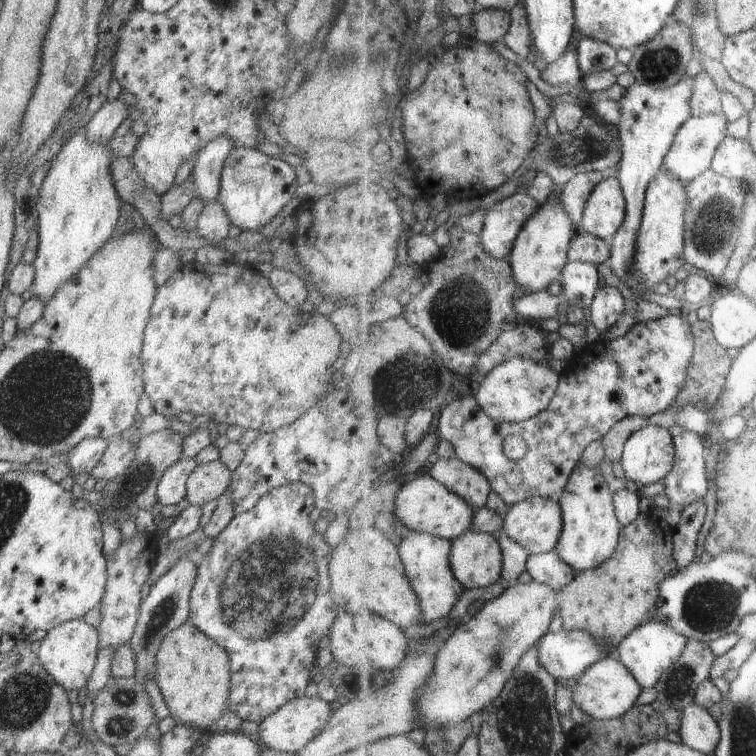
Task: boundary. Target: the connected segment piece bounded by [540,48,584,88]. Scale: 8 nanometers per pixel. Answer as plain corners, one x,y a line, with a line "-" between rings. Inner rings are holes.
574,48
568,49
565,56
556,60
554,64
542,68
540,73
550,85
558,86
559,84
569,83
570,86
580,88
581,84
584,84
578,51

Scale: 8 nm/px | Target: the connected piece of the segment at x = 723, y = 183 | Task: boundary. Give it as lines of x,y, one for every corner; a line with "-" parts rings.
712,168
691,181
688,188
690,208
685,217
687,262
712,276
720,277
726,274
744,230
750,193
750,182
722,176

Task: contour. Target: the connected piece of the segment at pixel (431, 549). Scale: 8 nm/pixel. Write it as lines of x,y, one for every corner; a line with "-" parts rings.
404,531
400,533
399,544
402,560
406,562
410,580
414,582
414,588
422,602
422,612
424,612
422,623
432,624
440,619
451,618
453,610
466,590
452,566
453,542
433,534

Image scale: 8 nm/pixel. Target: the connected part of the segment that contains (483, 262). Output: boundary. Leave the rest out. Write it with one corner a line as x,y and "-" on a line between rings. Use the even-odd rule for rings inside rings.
451,225
450,235
452,246
440,254
440,260
429,265
427,274
430,284
426,285
416,297
404,299
403,315
414,328
426,334
434,350
438,350
438,354
444,358
444,362
454,373
466,374
472,378
478,372
482,356
488,353
501,334
511,331
524,320
513,305
522,300
524,295
530,294
530,290
526,290
518,282
510,257
494,258
486,250
482,232
472,233
465,228
463,230
461,226

